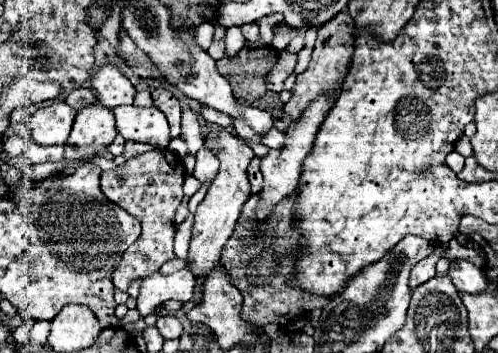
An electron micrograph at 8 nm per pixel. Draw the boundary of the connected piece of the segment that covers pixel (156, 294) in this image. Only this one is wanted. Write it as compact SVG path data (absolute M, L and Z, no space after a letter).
M187 267L171 275L161 275L161 273L147 275L141 283L139 297L137 297L137 309L139 309L141 319L123 328L130 334L142 332L146 327L145 315L155 313L155 309L169 299L189 301L193 297L193 287L195 287L195 277L191 269Z

